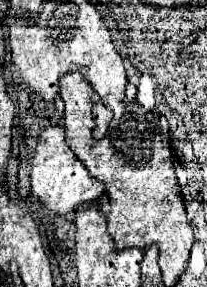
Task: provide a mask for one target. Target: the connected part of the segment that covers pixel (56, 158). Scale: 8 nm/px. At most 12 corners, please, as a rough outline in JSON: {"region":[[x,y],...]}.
{"region":[[42,131],[30,191],[58,215],[94,203],[104,183],[70,151]]}

